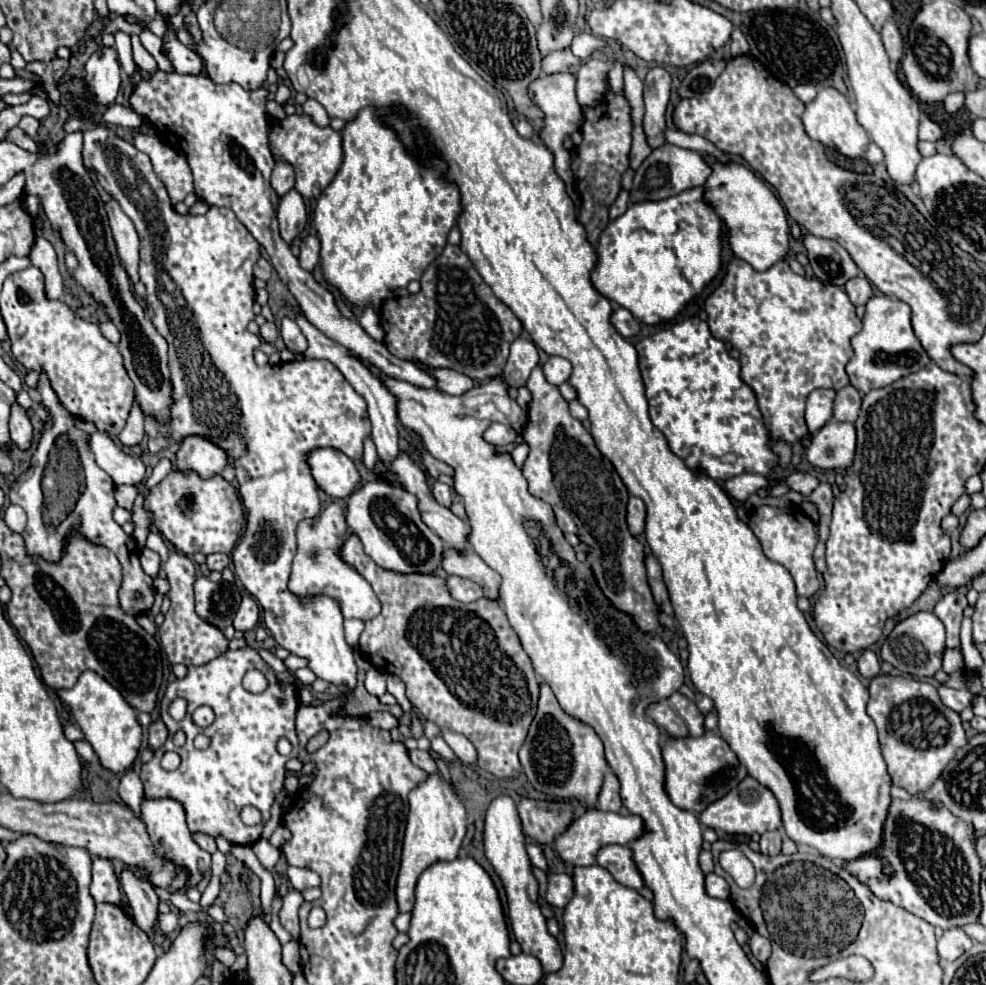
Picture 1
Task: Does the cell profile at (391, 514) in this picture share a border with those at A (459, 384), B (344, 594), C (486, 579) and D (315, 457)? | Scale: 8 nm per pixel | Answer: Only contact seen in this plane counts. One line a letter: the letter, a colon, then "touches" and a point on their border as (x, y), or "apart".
A: apart
B: touches (346, 520)
C: touches (442, 556)
D: touches (354, 489)

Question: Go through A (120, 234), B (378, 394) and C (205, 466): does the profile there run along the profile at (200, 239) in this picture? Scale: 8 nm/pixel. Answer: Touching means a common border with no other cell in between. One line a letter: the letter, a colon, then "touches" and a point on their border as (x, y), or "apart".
A: touches (126, 214)
B: touches (349, 385)
C: touches (212, 442)

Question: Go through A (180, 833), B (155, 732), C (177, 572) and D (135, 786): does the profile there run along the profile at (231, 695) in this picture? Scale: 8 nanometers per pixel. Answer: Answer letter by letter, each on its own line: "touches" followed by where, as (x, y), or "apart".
A: touches (179, 803)
B: touches (167, 729)
C: touches (208, 661)
D: touches (142, 784)

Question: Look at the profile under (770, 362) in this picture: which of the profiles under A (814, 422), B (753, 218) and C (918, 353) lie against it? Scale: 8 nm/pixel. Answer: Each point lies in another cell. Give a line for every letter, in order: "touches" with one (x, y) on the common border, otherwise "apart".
A: touches (806, 401)
B: touches (756, 269)
C: touches (853, 351)

